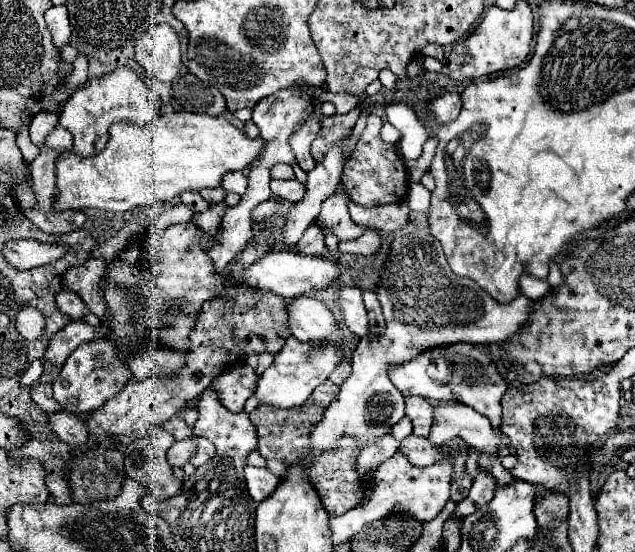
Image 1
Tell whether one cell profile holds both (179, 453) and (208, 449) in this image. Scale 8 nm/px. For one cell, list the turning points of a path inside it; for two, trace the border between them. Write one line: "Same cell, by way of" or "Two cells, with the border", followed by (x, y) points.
Two cells, with the border (189, 462), (191, 460), (191, 457), (196, 453), (197, 450), (197, 442), (195, 441), (196, 438)

